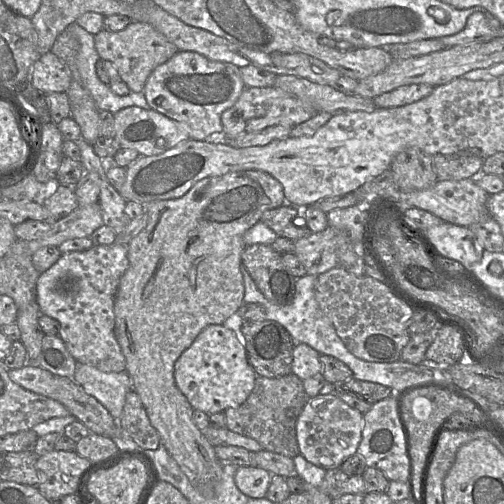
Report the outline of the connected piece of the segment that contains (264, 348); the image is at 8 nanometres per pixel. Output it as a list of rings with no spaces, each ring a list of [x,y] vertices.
[[[238,320],[238,332],[247,351],[247,359],[258,376],[277,378],[291,372],[293,352],[298,342],[278,322]]]

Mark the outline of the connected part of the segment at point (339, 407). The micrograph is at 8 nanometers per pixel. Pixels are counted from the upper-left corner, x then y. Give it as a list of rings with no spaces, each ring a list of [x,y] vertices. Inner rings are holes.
[[[334,393],[309,398],[296,423],[300,454],[308,462],[326,470],[339,468],[346,458],[357,453],[362,439],[362,429],[363,414]]]

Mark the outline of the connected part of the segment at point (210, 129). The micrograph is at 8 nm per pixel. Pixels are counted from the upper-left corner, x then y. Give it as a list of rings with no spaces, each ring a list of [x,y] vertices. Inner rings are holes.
[[[178,51],[168,61],[157,66],[148,77],[143,93],[150,108],[187,127],[190,139],[204,141],[223,135],[222,113],[232,107],[245,89],[239,67],[213,61],[192,51]]]

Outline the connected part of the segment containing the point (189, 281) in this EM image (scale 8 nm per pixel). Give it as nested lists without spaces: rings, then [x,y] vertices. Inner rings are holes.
[[[245,170],[230,172],[222,176],[207,177],[195,183],[182,197],[169,200],[156,200],[145,205],[148,216],[146,227],[128,244],[129,267],[122,275],[114,300],[115,325],[114,333],[118,344],[126,359],[126,372],[129,374],[133,389],[139,395],[147,412],[152,426],[158,431],[161,444],[166,447],[169,454],[177,462],[182,472],[187,476],[191,485],[203,496],[212,496],[222,474],[222,462],[217,458],[214,446],[206,439],[202,431],[193,421],[194,408],[185,395],[176,385],[174,378],[174,365],[180,355],[191,346],[200,332],[209,325],[223,324],[229,318],[235,318],[239,308],[244,304],[244,281],[241,273],[241,255],[246,245],[243,240],[244,233],[260,221],[265,211],[284,205],[285,195],[282,184],[270,174],[260,170]]]

